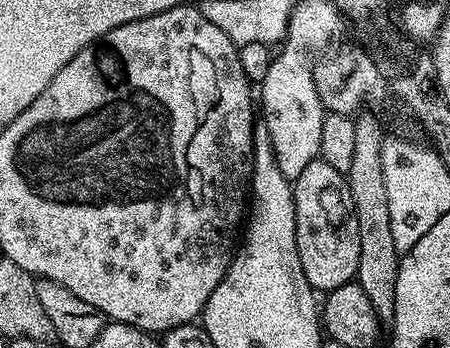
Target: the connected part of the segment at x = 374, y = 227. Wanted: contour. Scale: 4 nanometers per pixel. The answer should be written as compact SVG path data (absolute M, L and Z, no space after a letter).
M363 112L355 118L357 141L353 144L353 164L345 175L349 184L349 196L353 200L355 219L357 220L357 240L361 240L361 256L357 260L355 278L359 287L369 296L369 304L373 304L373 312L377 312L380 323L390 324L395 320L395 293L397 292L397 272L401 252L397 244L393 244L393 228L389 225L389 198L385 196L385 178L381 172L381 152L385 141L385 133L373 115Z

